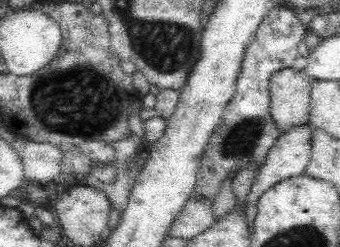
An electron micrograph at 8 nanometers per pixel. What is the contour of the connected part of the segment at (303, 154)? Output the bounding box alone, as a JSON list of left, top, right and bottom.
[245,124,312,227]

